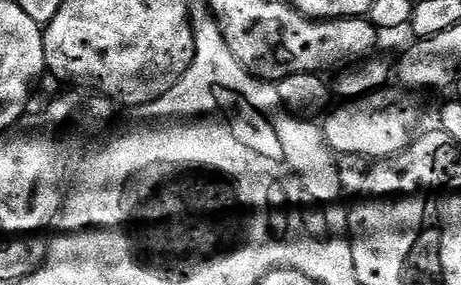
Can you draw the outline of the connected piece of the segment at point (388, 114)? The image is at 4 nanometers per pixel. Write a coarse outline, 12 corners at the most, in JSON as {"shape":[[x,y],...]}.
{"shape":[[385,86],[323,121],[340,156],[379,162],[414,139],[407,91]]}

